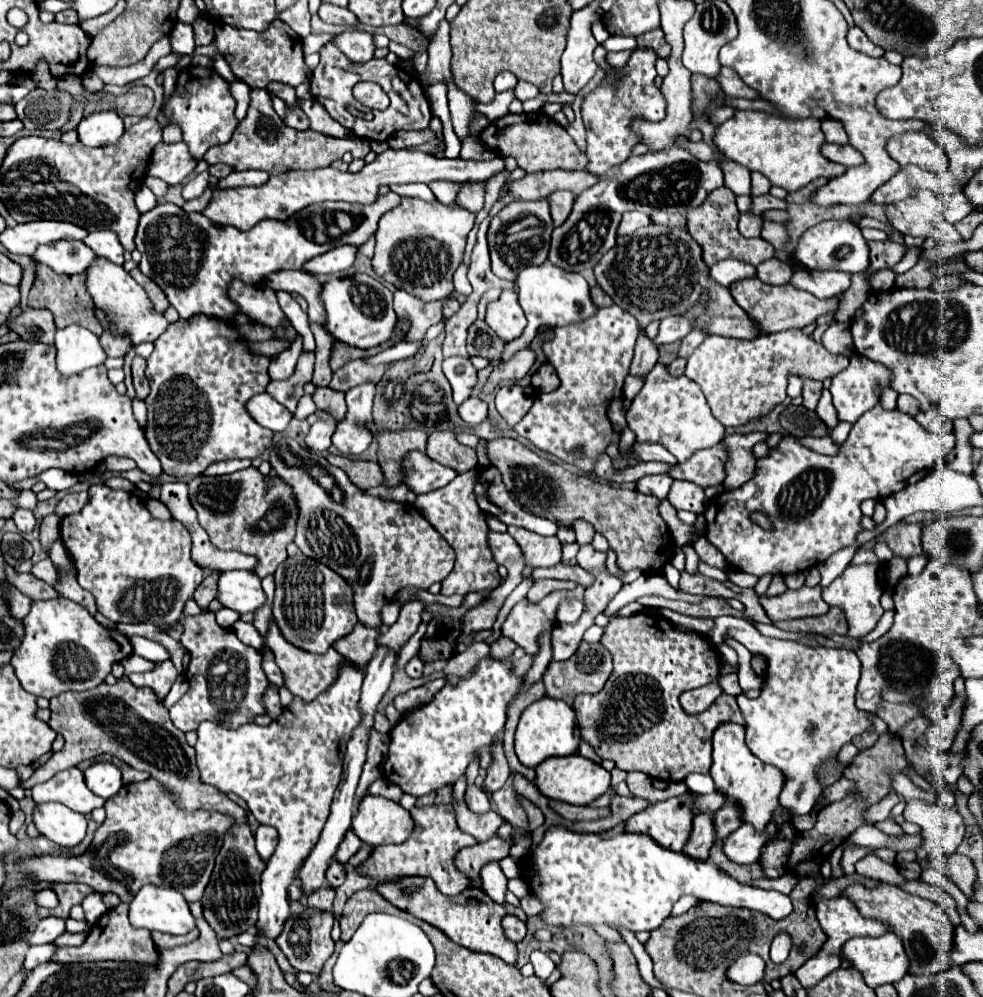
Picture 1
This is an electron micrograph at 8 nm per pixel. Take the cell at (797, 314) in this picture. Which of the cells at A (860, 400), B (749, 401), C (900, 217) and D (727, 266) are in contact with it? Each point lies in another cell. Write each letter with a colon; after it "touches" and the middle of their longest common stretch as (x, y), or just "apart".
A: apart
B: touches (780, 331)
C: apart
D: touches (741, 280)

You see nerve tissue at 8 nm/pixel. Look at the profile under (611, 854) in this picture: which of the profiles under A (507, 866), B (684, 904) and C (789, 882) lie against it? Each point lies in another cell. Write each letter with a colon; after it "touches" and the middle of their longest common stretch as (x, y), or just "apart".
A: touches (520, 869)
B: touches (685, 896)
C: touches (767, 889)

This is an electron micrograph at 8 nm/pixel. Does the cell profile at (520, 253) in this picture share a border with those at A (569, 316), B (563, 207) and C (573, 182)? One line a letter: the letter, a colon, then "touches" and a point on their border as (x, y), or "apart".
A: touches (529, 265)
B: touches (550, 212)
C: touches (531, 200)

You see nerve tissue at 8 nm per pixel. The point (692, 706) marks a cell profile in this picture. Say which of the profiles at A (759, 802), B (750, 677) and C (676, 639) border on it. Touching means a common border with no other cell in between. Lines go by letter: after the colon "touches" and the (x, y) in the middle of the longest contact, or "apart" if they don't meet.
A: apart
B: apart
C: touches (693, 689)

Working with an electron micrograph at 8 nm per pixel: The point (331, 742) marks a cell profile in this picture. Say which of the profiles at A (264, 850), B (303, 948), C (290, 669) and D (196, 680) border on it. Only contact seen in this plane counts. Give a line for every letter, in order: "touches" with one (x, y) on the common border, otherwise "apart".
A: touches (277, 838)
B: touches (283, 929)
C: touches (324, 690)
D: touches (222, 725)

